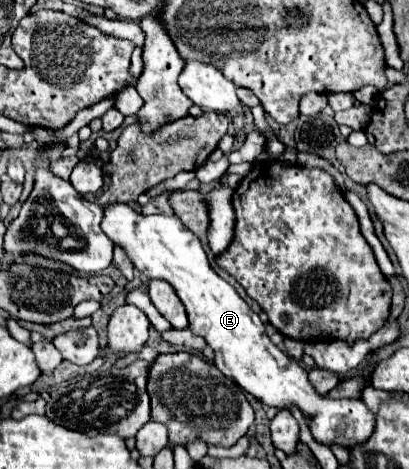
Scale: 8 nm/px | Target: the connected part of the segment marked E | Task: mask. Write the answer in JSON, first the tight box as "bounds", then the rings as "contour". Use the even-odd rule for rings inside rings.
{"bounds":[101,203,375,449],"contour":[[[113,203],[105,209],[105,217],[101,223],[101,229],[105,231],[105,235],[109,239],[113,239],[115,245],[121,245],[125,249],[125,253],[129,255],[129,259],[133,261],[133,265],[147,277],[159,277],[167,283],[173,285],[173,289],[177,291],[179,299],[183,301],[187,315],[189,315],[189,329],[203,337],[207,341],[207,345],[215,351],[215,367],[229,379],[233,379],[245,393],[253,395],[259,403],[275,407],[275,409],[291,409],[297,407],[303,417],[307,417],[307,427],[313,435],[313,439],[321,445],[331,447],[333,443],[343,445],[347,449],[353,449],[359,443],[365,443],[373,431],[375,431],[375,415],[367,409],[367,405],[361,399],[331,399],[325,395],[319,395],[315,391],[315,387],[309,383],[307,377],[307,369],[303,365],[299,365],[299,361],[291,359],[287,353],[283,353],[277,345],[271,343],[271,339],[265,333],[265,325],[261,323],[259,315],[251,311],[251,307],[237,295],[237,291],[225,281],[221,279],[209,265],[207,255],[201,247],[201,241],[195,239],[195,235],[191,235],[191,231],[187,231],[187,227],[183,227],[183,223],[175,217],[175,215],[141,215],[135,213],[129,205],[125,203]]]}

